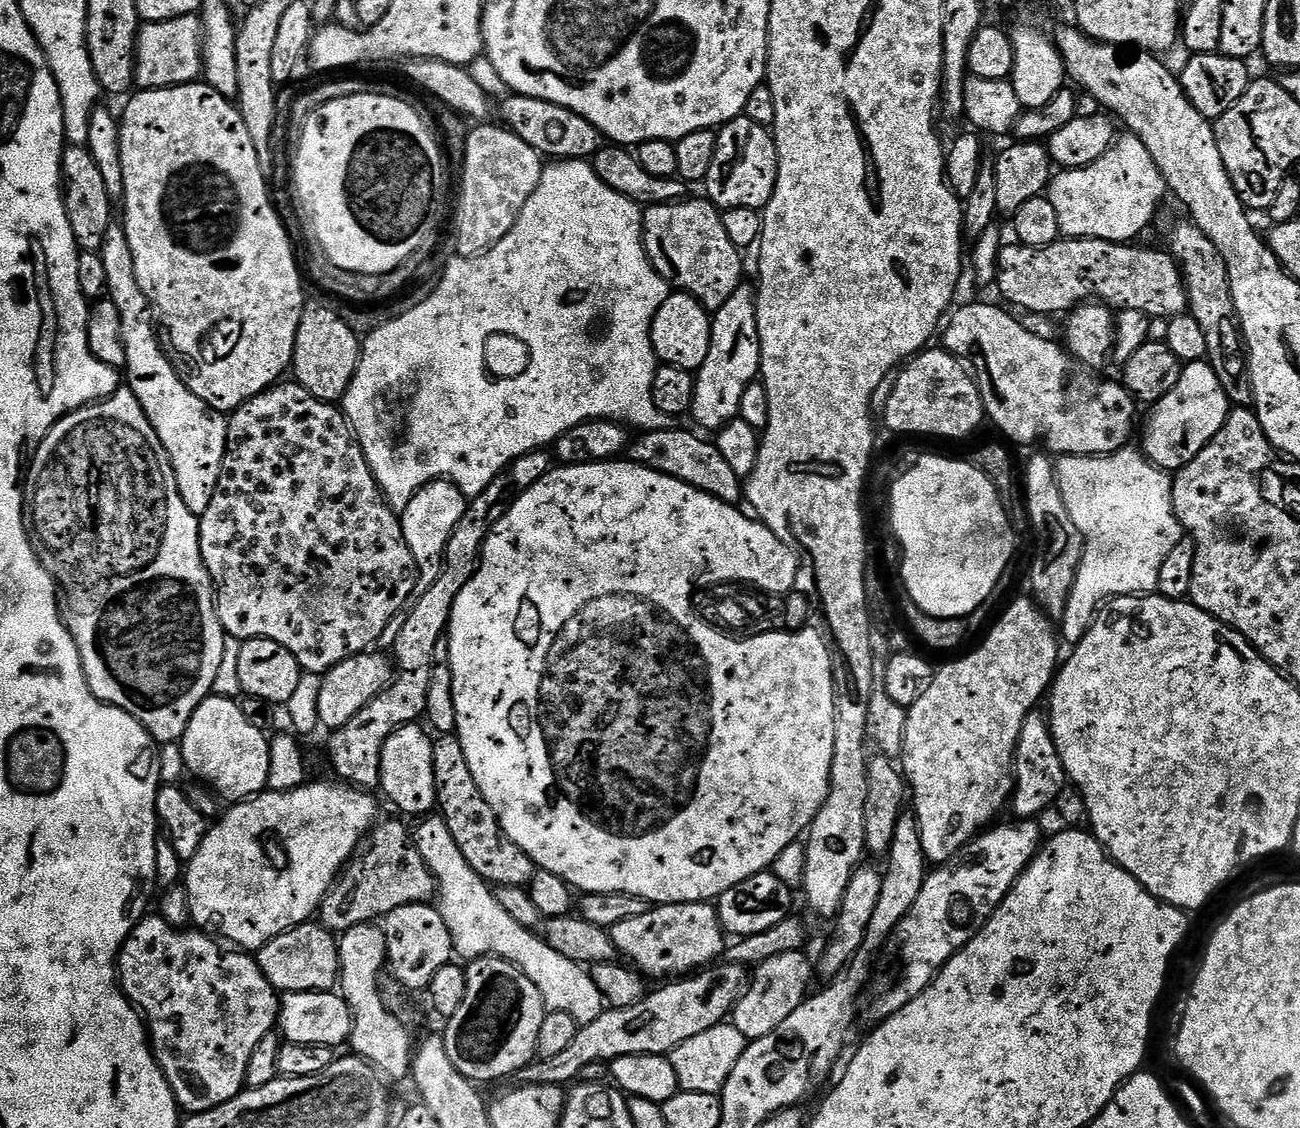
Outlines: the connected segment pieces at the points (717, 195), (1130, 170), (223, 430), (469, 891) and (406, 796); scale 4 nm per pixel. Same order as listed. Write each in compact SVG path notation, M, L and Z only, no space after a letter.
M738 115L716 132L714 162L706 181L707 199L717 208L763 209L776 189L778 158L776 141L769 129L758 126L749 116Z
M1124 134L1105 156L1098 158L1098 162L1085 168L1057 171L1046 189L1046 195L1050 206L1054 206L1058 213L1058 226L1065 237L1132 242L1155 218L1156 207L1159 206L1160 199L1166 196L1166 185L1164 175L1158 170L1154 158L1150 158L1150 150L1146 150L1146 146L1142 146L1142 142L1136 136Z
M109 230L99 253L102 266L106 266L107 299L118 310L120 319L124 364L128 367L126 387L138 398L150 426L154 426L166 450L178 482L178 494L182 494L186 510L198 518L206 514L206 506L210 506L210 498L214 498L214 490L218 486L218 474L222 470L222 458L226 454L228 441L225 413L215 412L186 387L169 353L162 347L161 337L154 327L154 309L148 303L142 286L138 286L138 278L134 274L134 254L130 254L130 242L124 231Z
M432 814L417 824L420 825L414 828L414 843L426 866L436 876L438 907L446 922L446 930L450 930L453 953L457 957L465 956L468 962L480 960L483 956L510 960L521 968L530 982L534 982L534 986L538 986L545 1009L570 1014L570 1018L580 1025L594 1022L606 1005L598 986L594 986L591 971L585 965L570 962L570 958L558 954L558 950L544 941L543 935L526 926L518 926L518 922L502 910L495 891L481 876L474 874L470 862L462 858L462 850L458 850L458 842L450 838L450 826L446 826L443 816Z
M419 723L402 726L398 730L394 730L394 734L390 734L390 738L386 738L386 746L382 746L379 791L385 792L389 802L398 811L405 812L405 814L400 813L405 817L424 818L437 807L436 787L434 786L433 737L427 731L424 733L420 727Z

